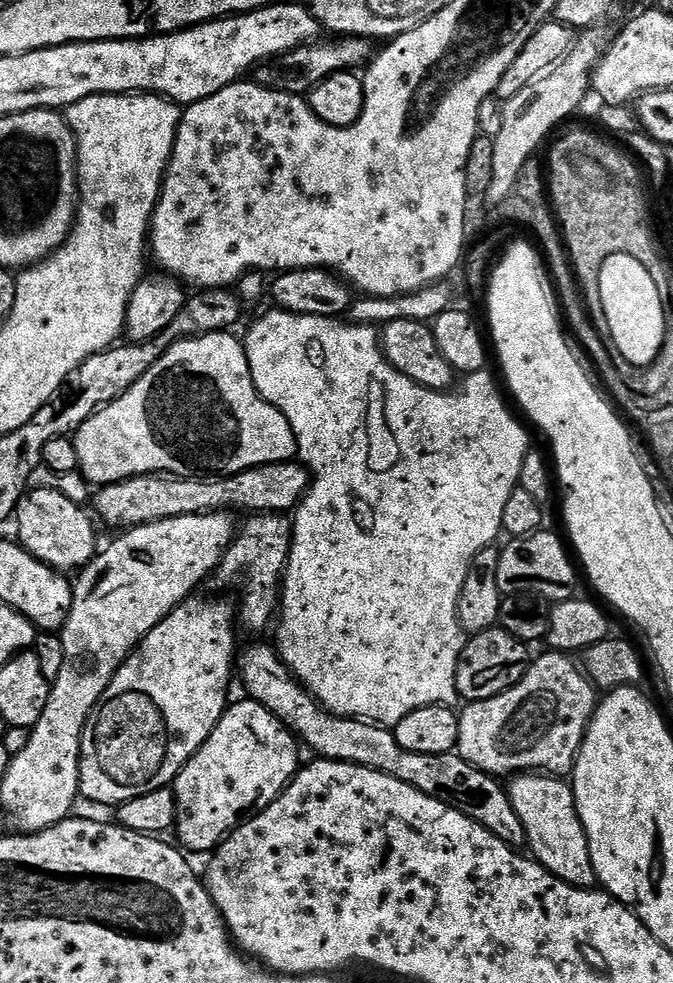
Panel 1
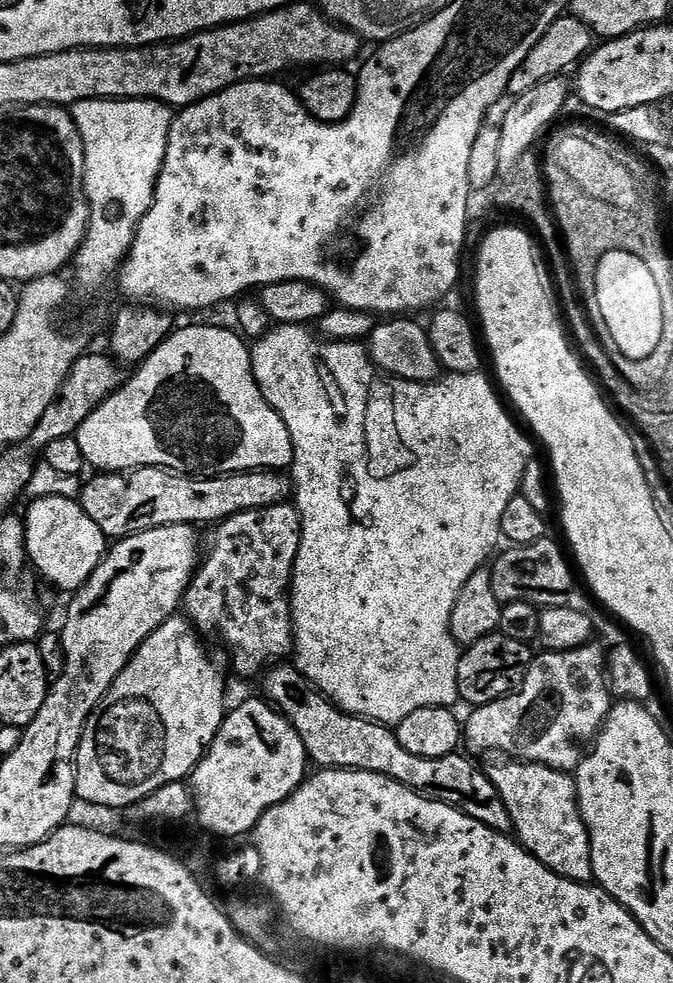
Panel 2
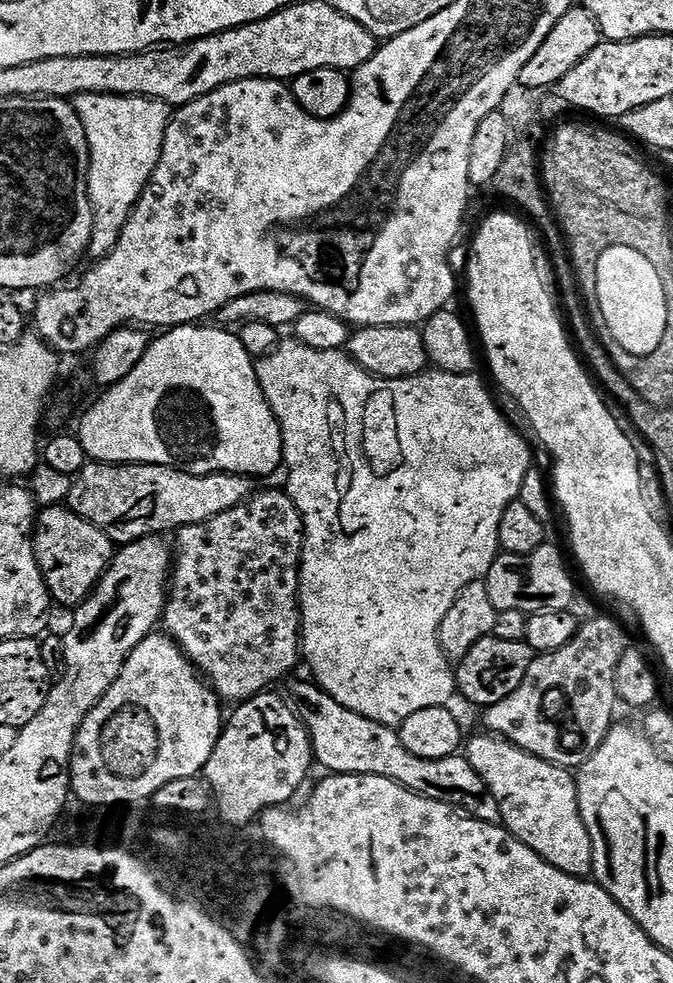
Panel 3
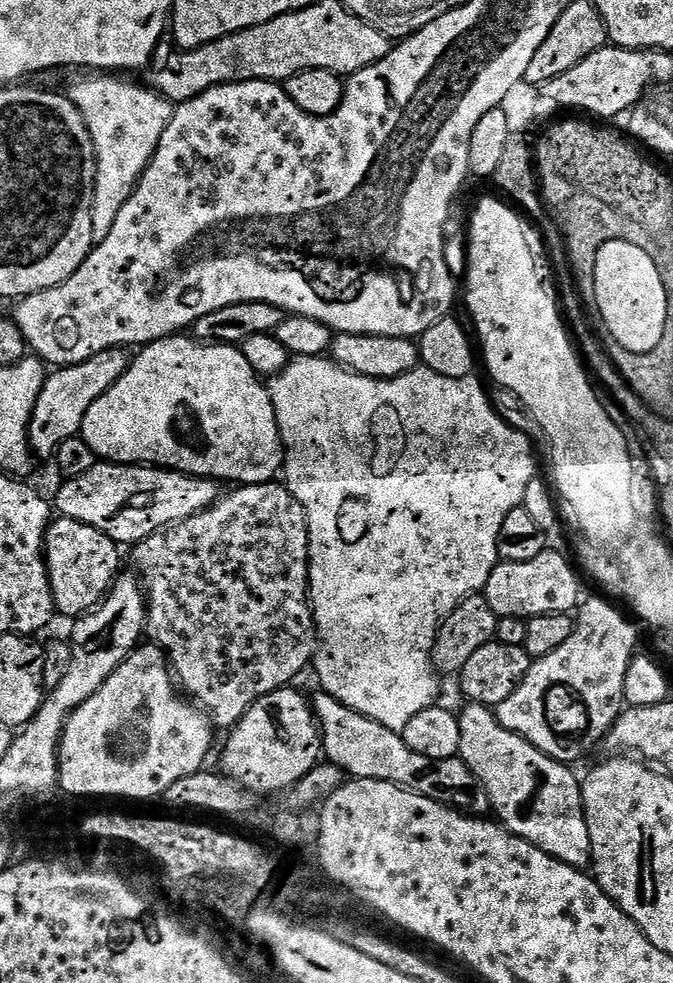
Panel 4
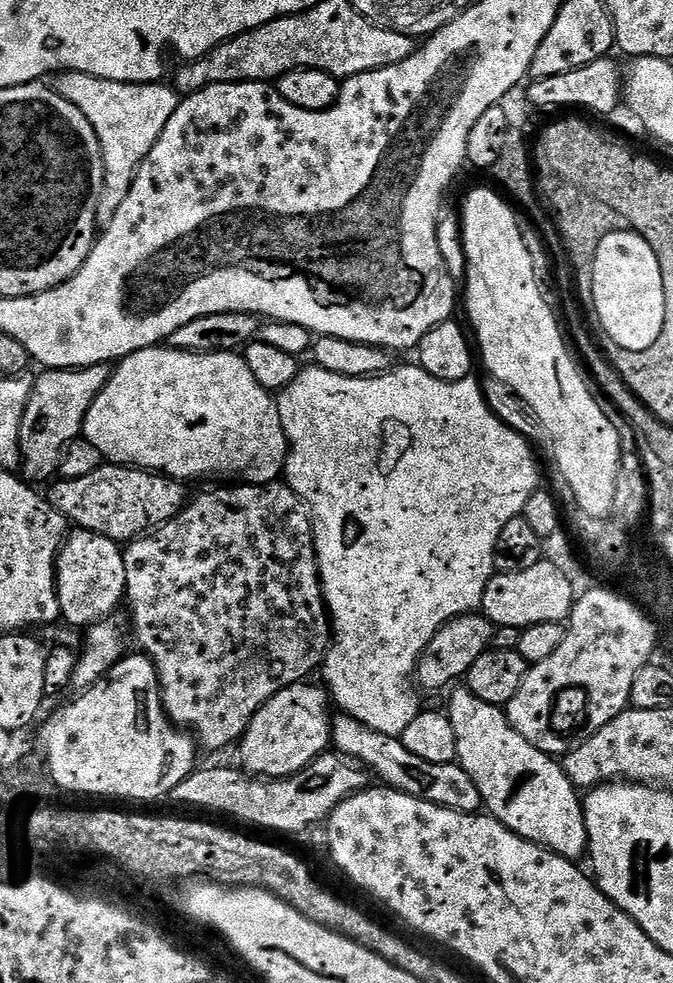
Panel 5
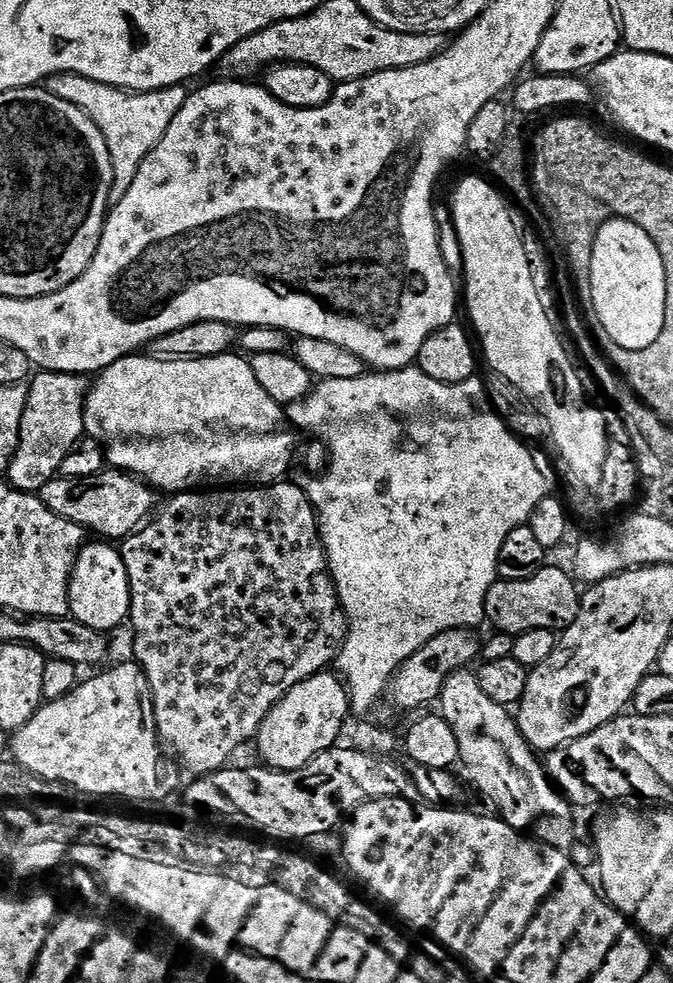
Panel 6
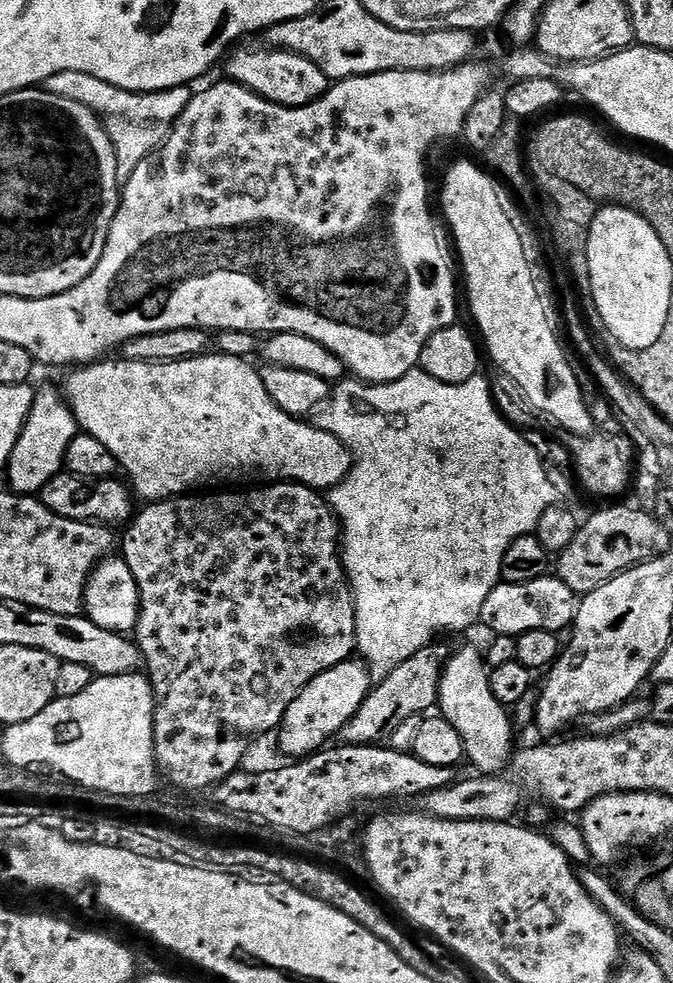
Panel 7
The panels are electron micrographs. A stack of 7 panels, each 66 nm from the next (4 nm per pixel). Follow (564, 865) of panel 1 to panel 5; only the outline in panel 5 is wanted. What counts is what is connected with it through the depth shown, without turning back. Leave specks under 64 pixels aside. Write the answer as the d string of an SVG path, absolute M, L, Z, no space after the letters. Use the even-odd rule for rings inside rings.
M467 686L453 687L451 692L446 714L458 742L456 760L474 778L487 815L562 858L583 861L588 850L584 805L581 793L564 772L563 763L530 746L514 730L501 705L482 702Z

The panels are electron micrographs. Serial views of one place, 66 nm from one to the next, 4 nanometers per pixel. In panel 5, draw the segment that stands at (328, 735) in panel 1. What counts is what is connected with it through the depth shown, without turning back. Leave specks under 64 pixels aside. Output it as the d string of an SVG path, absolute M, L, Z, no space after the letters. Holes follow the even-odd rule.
M337 715L331 721L332 734L330 744L341 756L349 756L352 760L359 760L373 777L378 776L387 787L398 788L400 791L410 794L419 800L425 800L431 804L438 804L441 808L452 808L456 812L479 813L482 808L480 791L466 774L466 770L459 763L435 764L434 762L422 762L418 754L410 754L406 750L403 739L378 734L378 730L370 730L362 722L358 722L353 716Z

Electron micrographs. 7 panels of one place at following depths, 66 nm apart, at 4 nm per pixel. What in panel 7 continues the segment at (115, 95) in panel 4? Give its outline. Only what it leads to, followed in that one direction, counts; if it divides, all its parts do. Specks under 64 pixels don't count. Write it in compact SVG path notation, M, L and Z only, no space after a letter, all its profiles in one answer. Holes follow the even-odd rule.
M62 70L50 78L46 78L42 85L44 91L55 96L64 96L68 100L78 102L82 106L90 108L103 124L110 142L114 146L114 158L118 158L118 178L123 182L138 170L138 162L149 159L164 143L176 119L186 110L188 103L192 101L194 92L191 87L167 88L161 92L127 92L118 86L110 86L110 82L102 82L102 78L93 78L91 74L78 74L78 70Z

